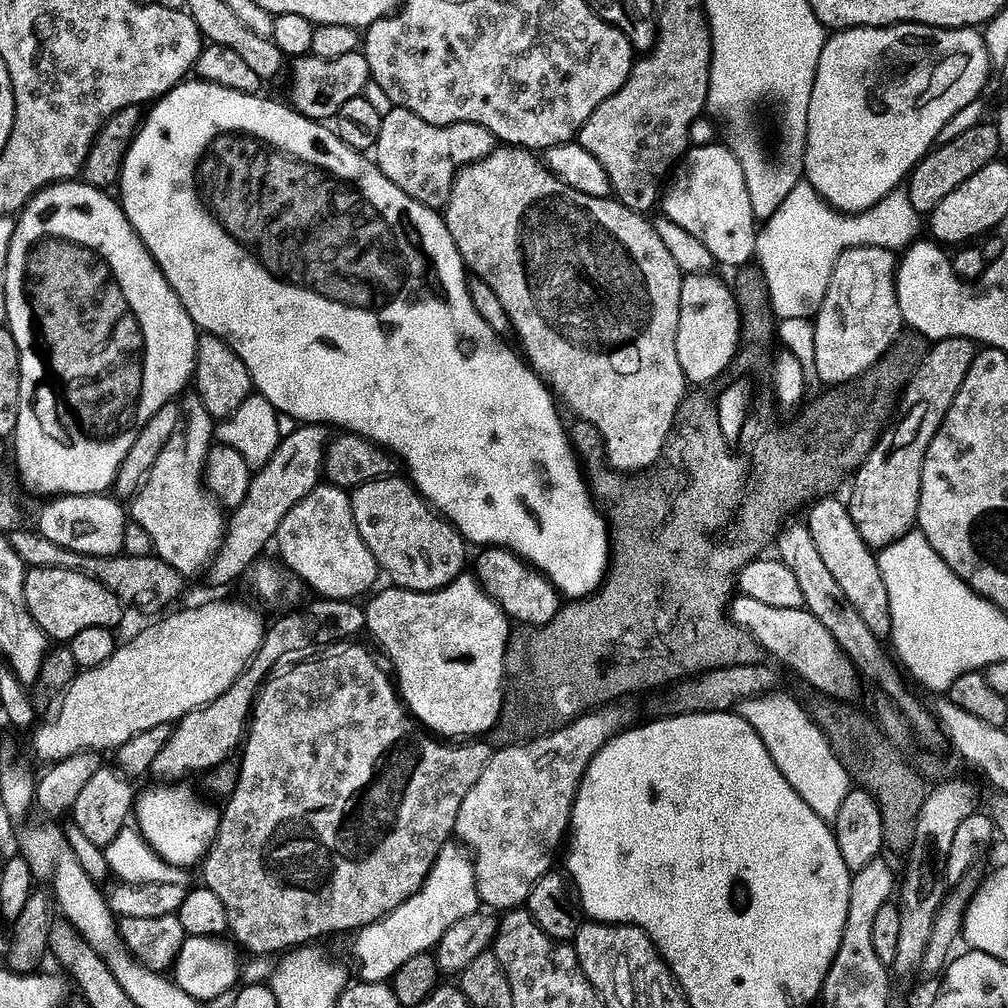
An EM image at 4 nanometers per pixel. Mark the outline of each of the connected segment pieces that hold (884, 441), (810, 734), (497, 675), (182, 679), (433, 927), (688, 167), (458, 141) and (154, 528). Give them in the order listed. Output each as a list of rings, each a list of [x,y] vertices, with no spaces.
[[[951,336],[935,341],[917,363],[915,372],[902,391],[904,417],[893,428],[885,427],[872,452],[855,472],[851,481],[852,497],[847,497],[848,513],[858,526],[858,534],[874,550],[888,548],[917,527],[920,519],[922,470],[926,454],[950,414],[962,382],[976,361],[978,348],[965,336]]]
[[[765,694],[754,696],[739,705],[739,715],[743,716],[754,730],[766,742],[782,778],[794,786],[796,793],[818,814],[818,818],[834,822],[839,810],[846,801],[848,793],[853,791],[854,781],[842,762],[834,754],[832,744],[825,738],[824,731],[814,723],[811,715],[800,704],[795,704],[788,696]]]
[[[463,574],[436,592],[409,592],[395,586],[379,592],[366,604],[367,631],[372,632],[373,638],[388,651],[396,667],[394,676],[398,681],[398,691],[409,713],[429,733],[440,738],[480,738],[483,732],[484,735],[491,733],[492,727],[500,721],[504,705],[504,655],[510,635],[508,615],[488,597],[480,581],[472,574]]]
[[[216,600],[213,604],[200,604],[197,608],[186,609],[185,612],[175,612],[173,611],[171,614],[168,614],[173,614],[173,616],[168,616],[165,620],[160,620],[157,624],[150,625],[145,632],[138,633],[129,644],[121,643],[117,647],[116,653],[104,665],[88,671],[81,671],[77,675],[74,683],[68,687],[68,691],[64,693],[62,699],[59,701],[58,707],[55,709],[55,711],[57,710],[56,717],[49,724],[42,725],[43,723],[41,723],[35,729],[35,732],[37,732],[36,737],[32,740],[32,748],[36,751],[38,759],[55,762],[70,758],[79,752],[98,752],[104,754],[107,753],[107,748],[109,750],[121,748],[123,744],[130,742],[130,738],[134,738],[146,730],[154,730],[154,726],[162,726],[163,724],[169,726],[175,725],[177,722],[183,720],[185,716],[189,716],[194,710],[205,708],[207,704],[214,702],[222,694],[226,694],[226,690],[230,690],[230,686],[234,686],[236,679],[248,669],[248,665],[256,657],[257,650],[262,646],[266,631],[266,623],[264,624],[263,618],[250,605],[239,604],[236,600]]]
[[[448,843],[442,848],[434,868],[427,876],[427,882],[418,894],[392,911],[387,918],[355,933],[354,958],[359,979],[368,984],[387,983],[410,958],[433,951],[455,922],[478,912],[481,906],[471,855],[459,843]]]
[[[716,144],[695,148],[685,155],[679,169],[680,177],[672,193],[669,196],[667,193],[663,201],[663,211],[678,226],[696,236],[713,261],[721,260],[730,270],[737,270],[745,264],[753,263],[757,255],[758,221],[752,212],[743,167],[737,153],[728,148],[719,148]]]
[[[393,107],[391,111],[381,122],[374,163],[398,190],[428,208],[444,210],[457,173],[465,165],[476,164],[497,151],[497,138],[488,128],[477,124],[451,124],[448,128],[439,128],[405,108]]]
[[[185,395],[182,400],[180,428],[174,434],[174,438],[170,438],[170,442],[166,442],[166,450],[162,450],[162,454],[158,454],[158,462],[154,462],[152,473],[144,481],[144,487],[131,501],[132,508],[130,504],[131,519],[150,534],[155,555],[159,556],[161,560],[165,560],[170,566],[174,566],[174,570],[181,572],[185,578],[192,578],[200,571],[203,573],[219,554],[225,540],[225,509],[206,487],[208,455],[212,453],[217,436],[217,421],[212,419],[210,410],[206,410],[200,395]]]

